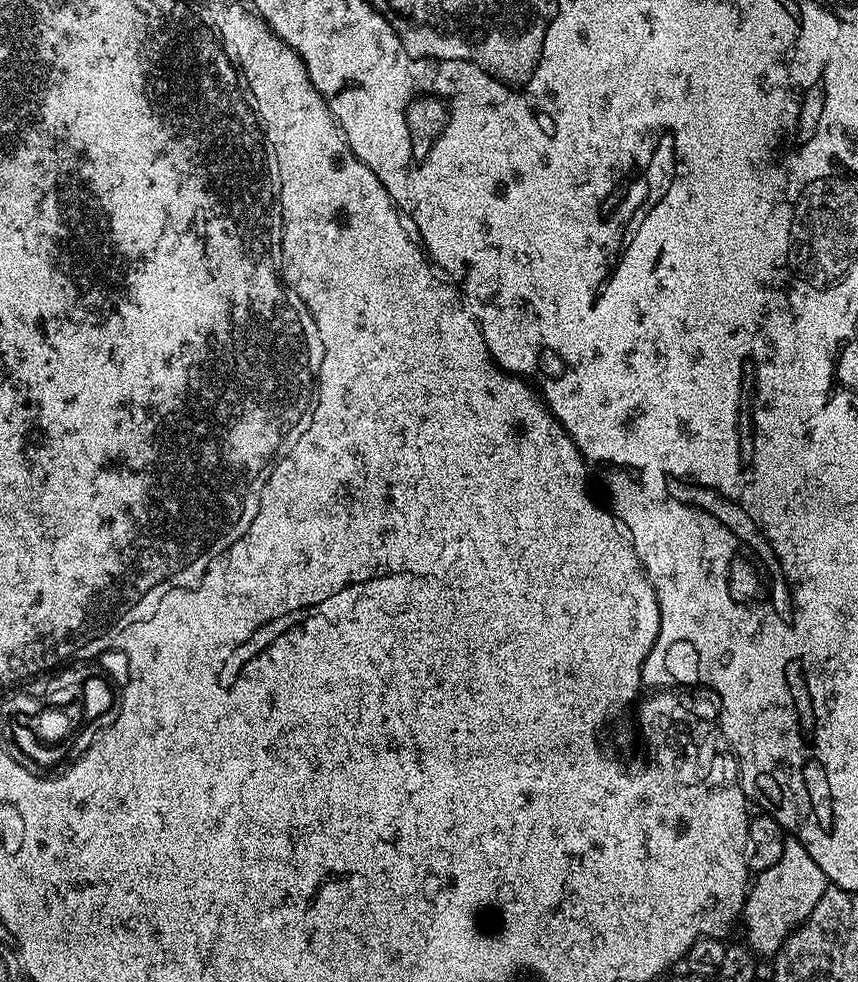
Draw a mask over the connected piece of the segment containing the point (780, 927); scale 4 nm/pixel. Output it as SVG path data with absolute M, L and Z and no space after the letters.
M785 839L782 846L782 858L774 862L766 871L759 873L751 881L748 894L744 897L742 925L748 931L747 947L757 957L775 957L776 951L784 945L784 940L795 928L804 923L804 919L818 906L818 898L829 888L828 880L822 874L818 862L806 854L806 850L797 840Z

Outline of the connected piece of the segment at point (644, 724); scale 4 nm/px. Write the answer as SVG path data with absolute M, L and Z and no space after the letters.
M649 642L649 643L648 643L648 648L647 648L647 649L646 649L646 650L642 650L642 659L640 659L640 668L639 668L639 670L638 670L638 679L636 679L636 692L632 692L632 696L628 696L628 700L627 700L627 702L625 702L625 703L624 703L624 704L622 704L622 705L619 705L619 708L618 708L618 711L617 711L617 712L616 712L616 713L615 713L615 715L616 715L616 714L617 714L617 716L616 716L616 720L617 720L617 722L618 722L618 723L620 723L620 724L621 724L621 726L622 726L622 727L624 727L624 728L625 728L625 732L620 732L620 733L616 733L616 732L615 732L615 730L614 730L614 729L612 729L612 727L614 727L614 726L615 726L615 724L616 724L616 720L615 720L615 718L614 718L614 716L615 716L615 715L612 715L612 714L609 714L609 715L607 715L607 716L605 716L605 717L604 717L604 723L603 723L603 724L601 724L601 725L600 725L600 728L596 728L596 744L605 744L605 745L608 745L608 746L605 746L605 747L604 747L604 756L608 756L608 760L612 760L612 764L620 764L620 768L624 768L624 772L641 772L641 770L647 770L647 772L660 772L660 776L664 776L664 780L672 780L672 784L684 784L684 788L696 788L696 792L708 792L708 788L736 788L736 792L740 792L740 789L739 789L739 787L740 787L740 785L741 785L741 782L740 782L740 767L739 767L739 766L737 766L737 764L736 764L736 762L735 762L735 757L736 757L736 744L732 744L732 743L730 743L730 741L728 741L728 732L724 732L724 720L723 720L723 719L722 719L722 713L724 713L724 704L723 704L723 702L722 702L722 698L721 698L721 697L720 697L720 688L712 688L712 684L704 684L704 680L672 680L672 684L648 684L648 676L644 676L644 668L648 668L648 660L649 660L649 659L650 659L650 657L651 657L651 656L652 656L652 643L650 643L650 642Z

